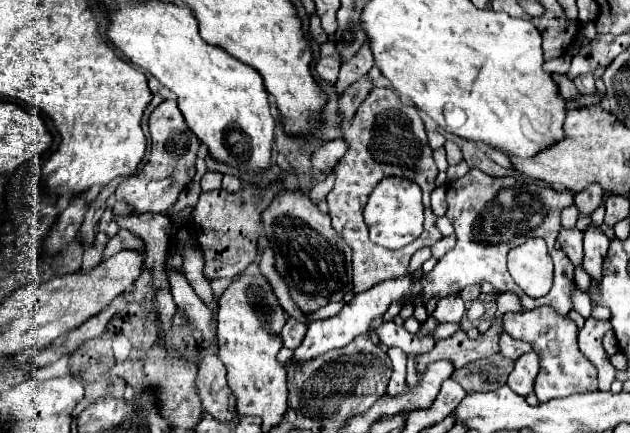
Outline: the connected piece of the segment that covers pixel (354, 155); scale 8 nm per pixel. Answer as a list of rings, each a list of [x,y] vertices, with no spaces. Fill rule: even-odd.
[[[383,87],[371,89],[367,99],[359,105],[351,125],[343,129],[343,139],[347,141],[349,149],[333,169],[335,187],[327,195],[327,205],[329,205],[329,217],[333,221],[333,229],[353,249],[353,293],[358,294],[371,289],[371,285],[377,285],[379,281],[403,277],[409,269],[409,261],[413,253],[421,247],[431,247],[437,239],[441,239],[441,233],[435,227],[435,213],[429,203],[429,197],[435,189],[437,167],[433,161],[433,151],[427,141],[425,125],[423,125],[423,119],[419,117],[417,107],[409,101],[403,101],[391,89],[383,89]],[[387,175],[397,175],[397,177],[415,181],[423,191],[423,205],[425,205],[423,233],[403,249],[395,249],[395,251],[373,245],[369,241],[367,225],[363,221],[363,209],[367,205],[369,193]]]

